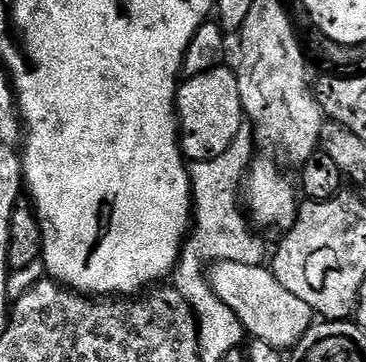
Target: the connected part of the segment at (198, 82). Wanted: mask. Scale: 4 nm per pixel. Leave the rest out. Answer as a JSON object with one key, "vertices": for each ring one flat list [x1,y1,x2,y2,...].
{"vertices":[[221,65,200,76,184,79,176,89,176,121,185,160,201,163,226,153,230,141,238,137,246,123,237,72,231,66]]}

